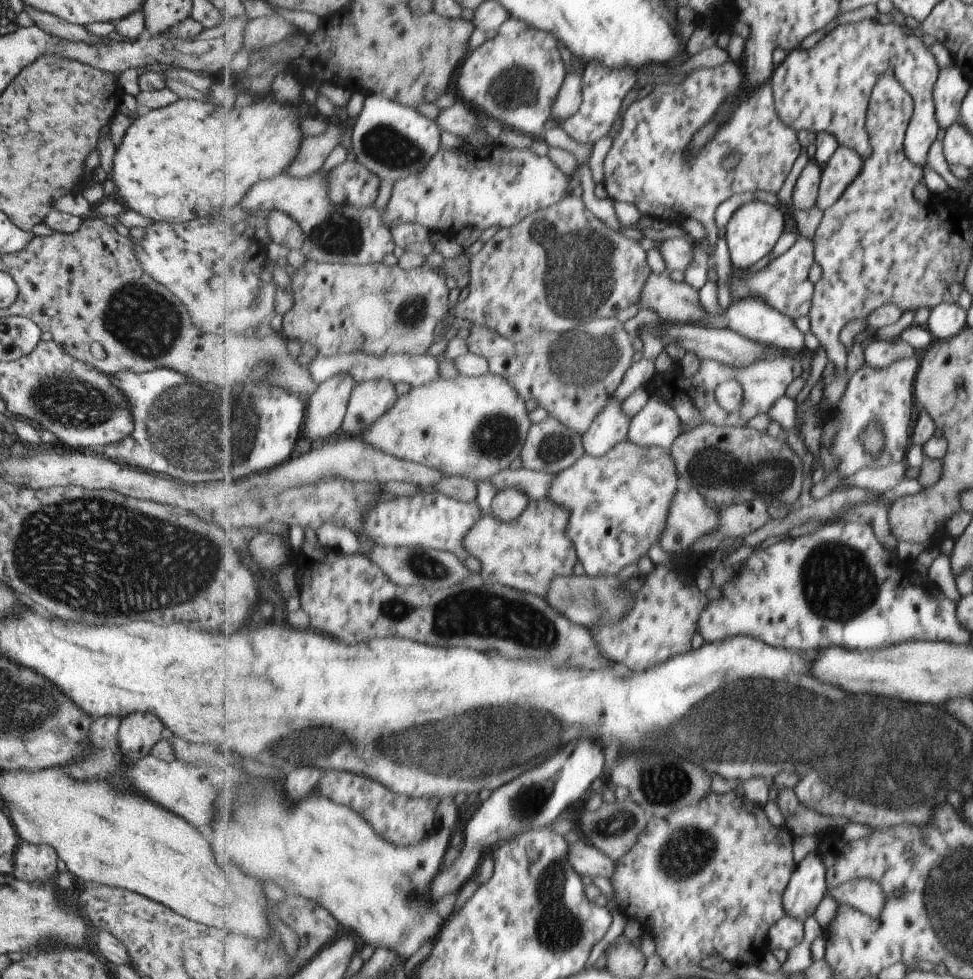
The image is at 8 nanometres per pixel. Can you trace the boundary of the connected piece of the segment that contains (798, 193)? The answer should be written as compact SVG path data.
M810 160L792 192L792 204L798 210L812 210L819 204L819 192L824 167L818 160Z

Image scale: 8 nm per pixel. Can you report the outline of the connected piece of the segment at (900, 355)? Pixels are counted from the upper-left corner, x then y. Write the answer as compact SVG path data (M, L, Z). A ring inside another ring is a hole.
M869 338L860 366L880 370L916 354L916 350L902 340L891 343L880 338Z

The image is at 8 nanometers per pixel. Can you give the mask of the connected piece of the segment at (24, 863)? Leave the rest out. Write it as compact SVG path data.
M20 841L15 848L15 852L12 854L14 876L20 878L20 880L26 880L27 883L32 885L38 882L47 882L57 879L58 853L50 845L38 845Z

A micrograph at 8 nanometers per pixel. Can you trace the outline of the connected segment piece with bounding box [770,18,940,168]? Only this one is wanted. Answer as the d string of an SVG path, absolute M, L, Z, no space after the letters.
M864 19L857 23L840 25L829 36L822 39L810 49L796 49L789 53L788 58L775 70L770 82L774 82L774 92L778 96L778 112L782 112L782 120L790 124L794 130L812 130L819 134L831 132L841 145L857 150L865 159L874 154L873 141L867 127L869 108L873 94L881 76L886 71L892 71L898 82L913 98L913 118L903 138L904 153L914 164L926 164L928 150L938 140L936 117L936 101L934 87L938 78L938 66L930 50L922 44L920 38L914 34L906 34L902 26L878 21L878 19Z

